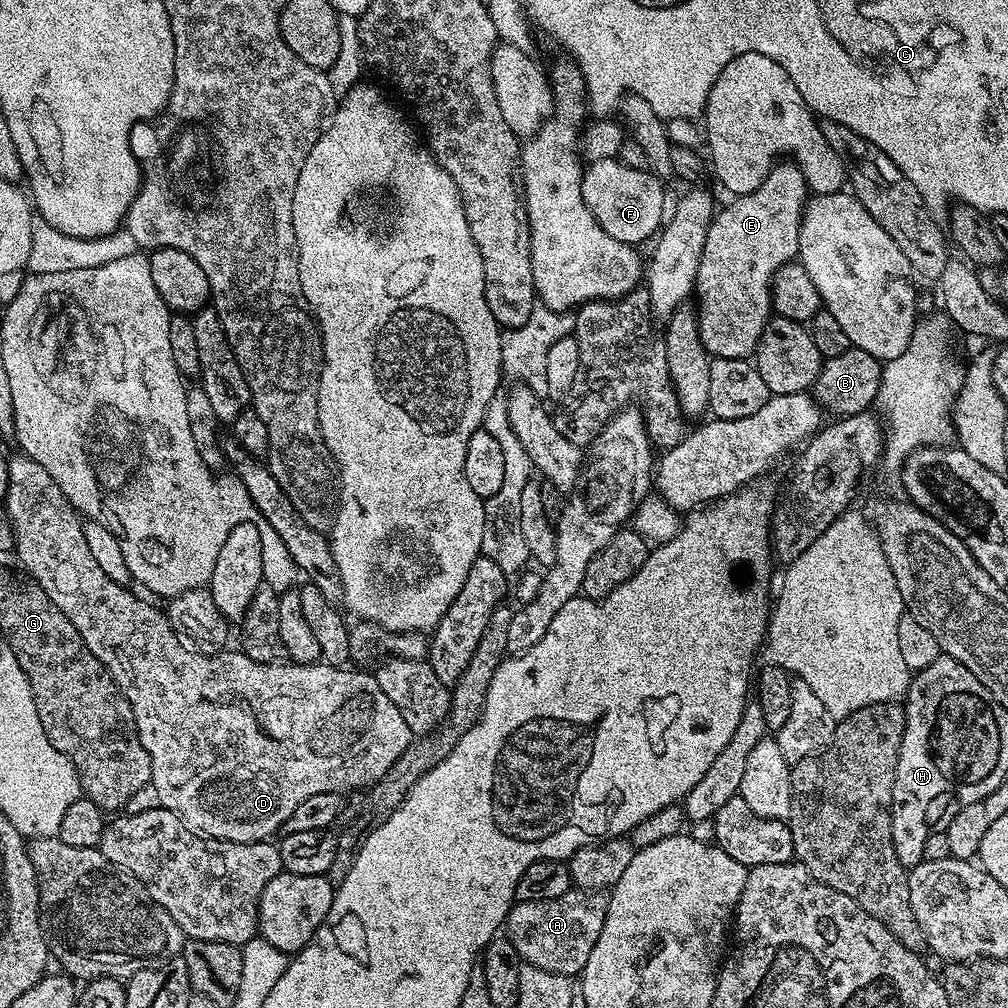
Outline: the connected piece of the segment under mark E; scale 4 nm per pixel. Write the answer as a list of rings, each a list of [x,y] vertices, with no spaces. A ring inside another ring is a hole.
[[[776,162],[767,177],[753,192],[736,196],[733,204],[717,211],[708,227],[702,258],[698,262],[694,283],[694,311],[698,334],[704,349],[712,358],[748,358],[753,355],[764,325],[770,319],[772,275],[783,264],[795,261],[800,251],[800,219],[810,191],[803,170],[793,162]]]

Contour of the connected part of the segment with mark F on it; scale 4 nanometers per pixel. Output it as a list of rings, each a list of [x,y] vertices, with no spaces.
[[[619,158],[591,161],[580,181],[582,198],[597,222],[618,242],[633,246],[640,246],[647,236],[655,237],[665,219],[664,188],[660,184],[661,177],[643,167],[624,164]]]

